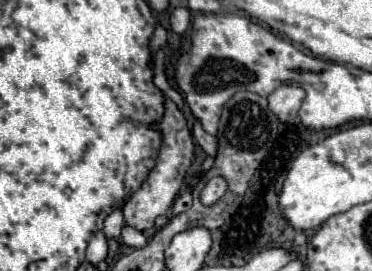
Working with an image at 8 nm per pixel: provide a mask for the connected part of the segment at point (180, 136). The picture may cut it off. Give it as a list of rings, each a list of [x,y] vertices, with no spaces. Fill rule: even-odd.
[[[166,100],[166,112],[162,122],[156,124],[158,130],[162,130],[164,134],[164,142],[162,148],[158,152],[158,160],[156,166],[150,170],[150,176],[144,180],[142,188],[138,192],[134,192],[128,202],[124,204],[122,212],[124,212],[124,220],[128,226],[136,228],[136,230],[148,230],[154,226],[154,220],[162,214],[168,212],[168,208],[172,206],[178,190],[184,184],[184,178],[192,166],[194,160],[194,142],[192,142],[192,134],[186,126],[186,118],[184,114],[176,108],[176,104],[172,100]]]

